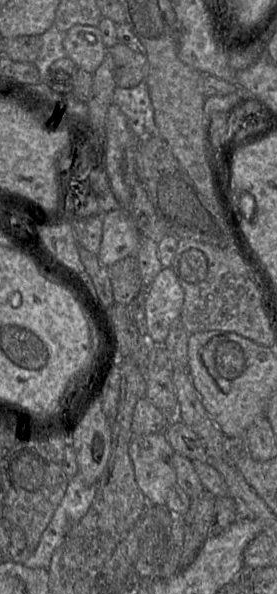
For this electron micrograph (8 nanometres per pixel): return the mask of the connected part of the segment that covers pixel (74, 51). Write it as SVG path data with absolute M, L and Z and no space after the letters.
M76 24L66 33L63 40L66 56L78 69L93 74L101 65L108 49L102 41L98 27Z

